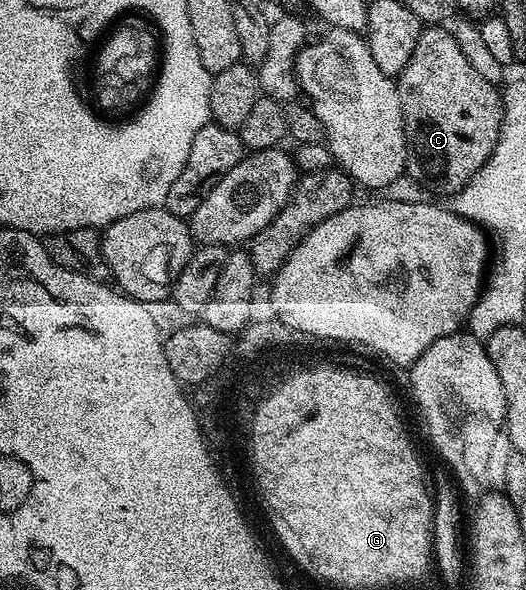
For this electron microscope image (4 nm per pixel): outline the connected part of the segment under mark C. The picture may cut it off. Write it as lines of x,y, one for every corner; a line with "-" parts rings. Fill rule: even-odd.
447,27
424,28
397,84
407,129
406,176
430,192
459,193
491,158
499,141
503,126
500,90
473,71

